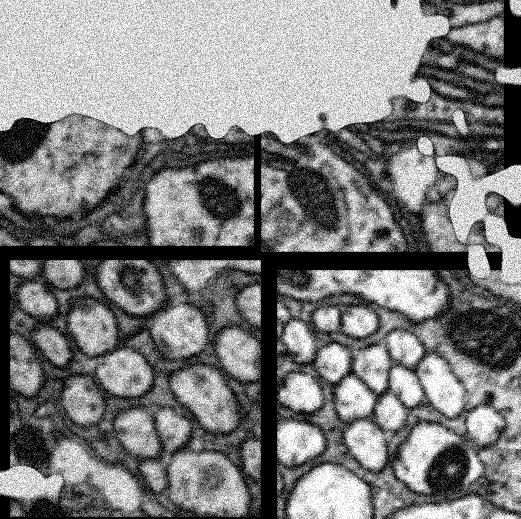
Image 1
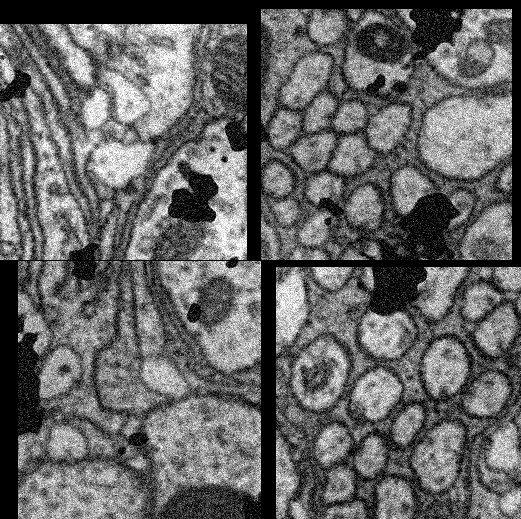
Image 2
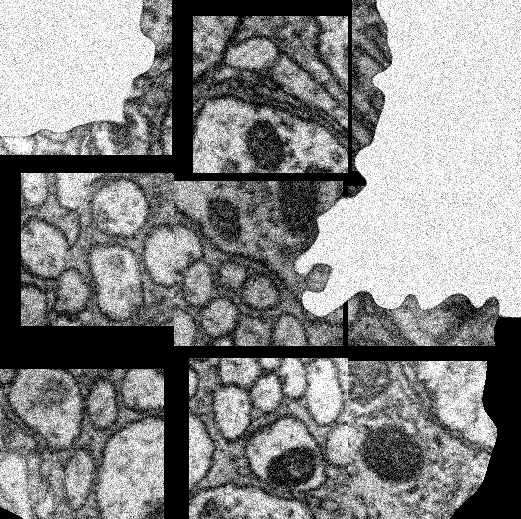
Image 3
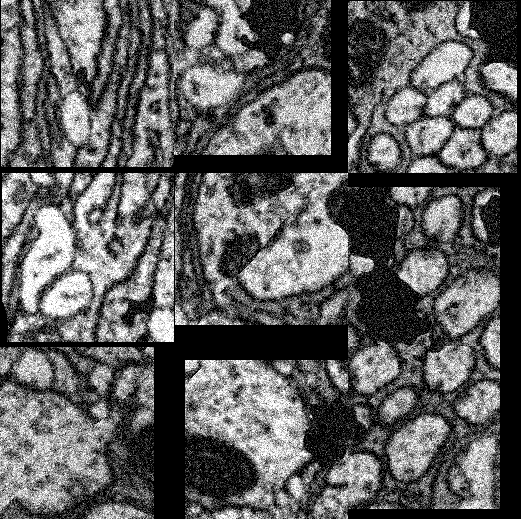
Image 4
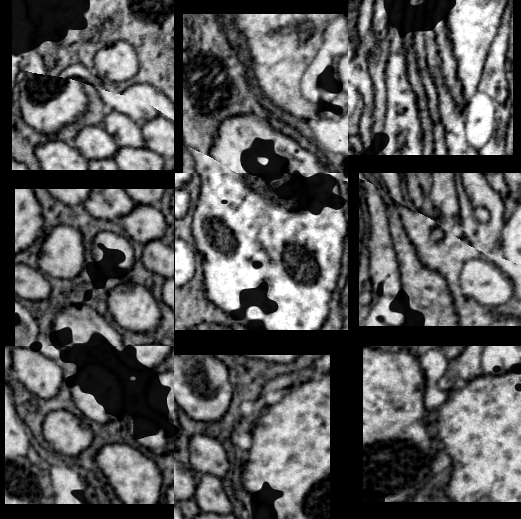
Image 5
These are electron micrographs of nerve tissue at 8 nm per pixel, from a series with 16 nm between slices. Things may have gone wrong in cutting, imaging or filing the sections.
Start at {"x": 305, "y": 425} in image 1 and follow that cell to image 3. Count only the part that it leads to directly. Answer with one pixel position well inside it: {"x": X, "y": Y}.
{"x": 143, "y": 387}

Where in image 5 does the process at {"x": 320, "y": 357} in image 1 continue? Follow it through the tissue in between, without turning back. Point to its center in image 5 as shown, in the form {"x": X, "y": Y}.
{"x": 143, "y": 224}

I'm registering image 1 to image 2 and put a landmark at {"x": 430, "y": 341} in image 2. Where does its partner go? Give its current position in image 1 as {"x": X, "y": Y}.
{"x": 154, "y": 369}

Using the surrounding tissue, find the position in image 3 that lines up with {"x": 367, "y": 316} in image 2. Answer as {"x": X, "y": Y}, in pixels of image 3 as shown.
{"x": 145, "y": 204}

